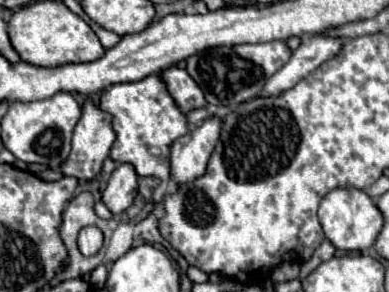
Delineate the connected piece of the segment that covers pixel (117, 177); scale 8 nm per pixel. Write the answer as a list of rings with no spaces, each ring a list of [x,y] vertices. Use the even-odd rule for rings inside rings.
[[[122,163],[112,171],[108,179],[108,187],[102,193],[102,201],[114,215],[118,215],[132,205],[136,193],[138,193],[136,171],[132,165]]]

